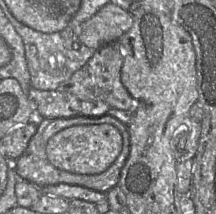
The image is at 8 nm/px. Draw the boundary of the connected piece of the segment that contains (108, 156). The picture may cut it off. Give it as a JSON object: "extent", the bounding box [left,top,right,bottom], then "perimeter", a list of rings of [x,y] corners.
{"extent":[46,124,122,174],"perimeter":[[[110,124],[76,125],[53,135],[46,144],[46,155],[58,169],[79,174],[100,174],[114,163],[122,146],[121,132]]]}

